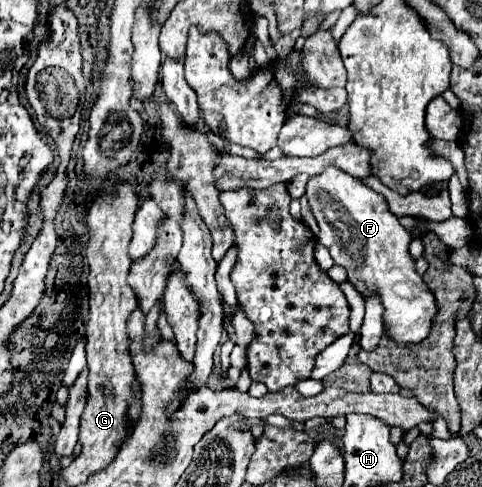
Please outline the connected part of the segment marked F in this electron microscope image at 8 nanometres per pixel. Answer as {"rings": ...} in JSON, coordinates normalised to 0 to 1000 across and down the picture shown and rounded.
{"rings":[[[680,339],[676,351],[639,368],[635,405],[664,462],[660,495],[685,515],[693,540],[722,556],[722,577],[751,602],[784,598],[797,622],[797,667],[822,704],[871,704],[892,684],[896,651],[905,647],[900,606],[859,552],[846,524],[855,495],[851,478],[826,458],[826,446],[805,429],[797,400],[768,388],[751,368],[710,355]]]}

